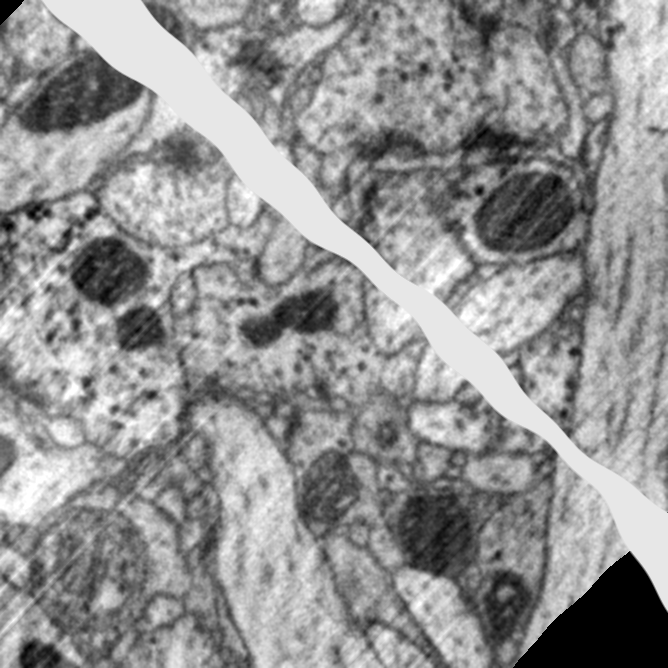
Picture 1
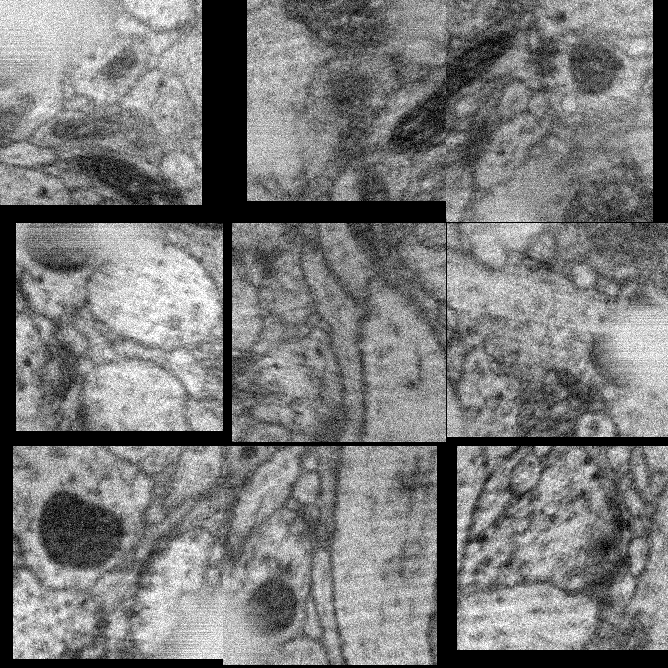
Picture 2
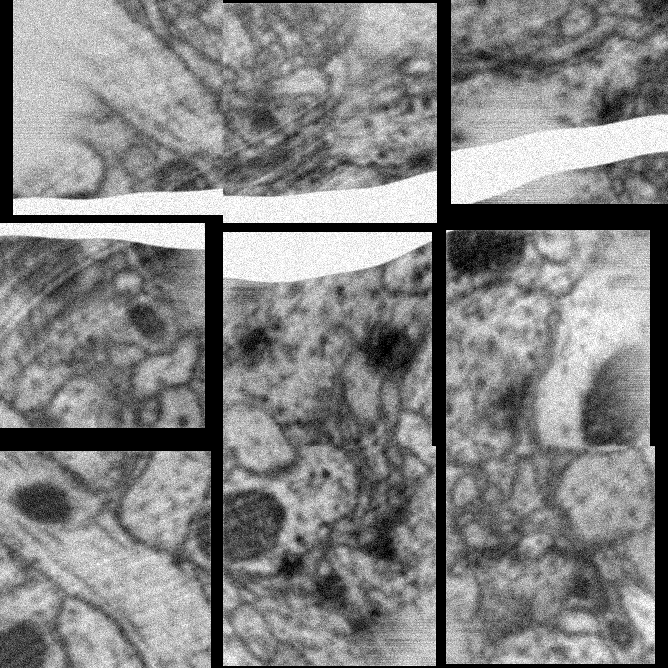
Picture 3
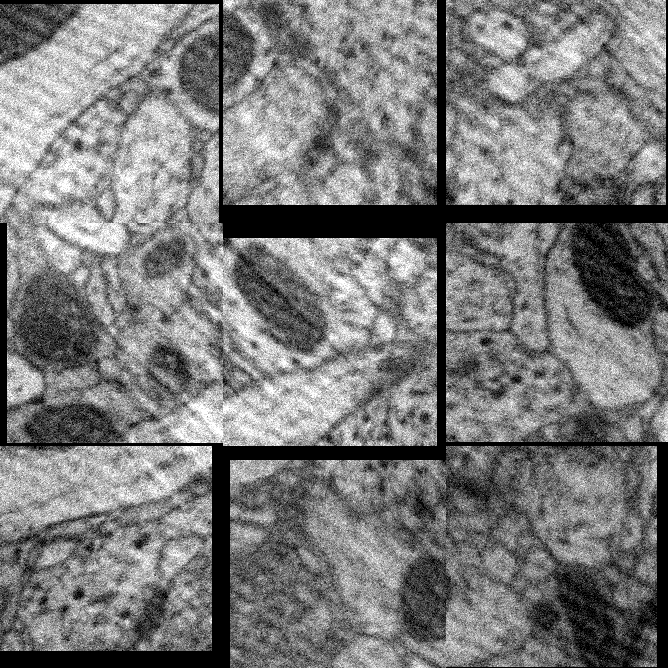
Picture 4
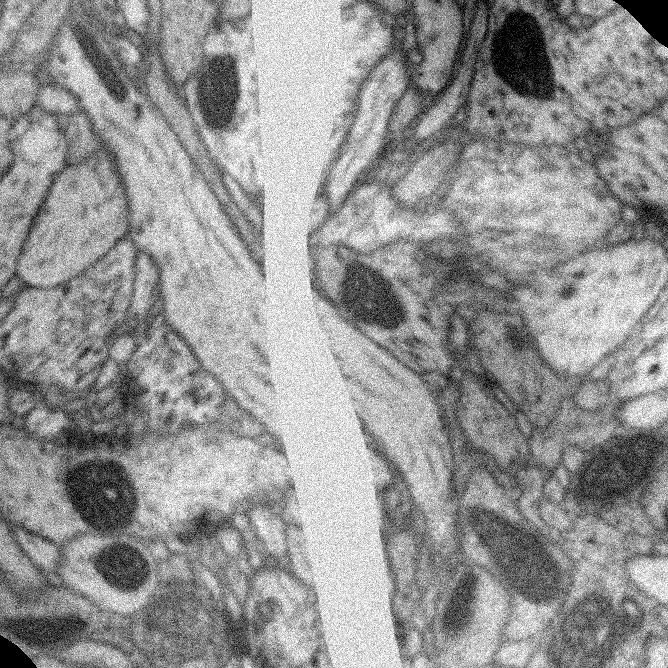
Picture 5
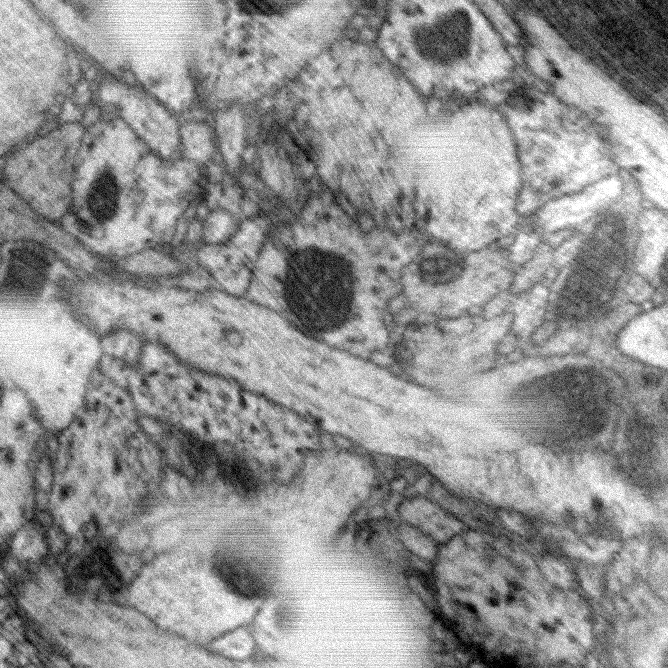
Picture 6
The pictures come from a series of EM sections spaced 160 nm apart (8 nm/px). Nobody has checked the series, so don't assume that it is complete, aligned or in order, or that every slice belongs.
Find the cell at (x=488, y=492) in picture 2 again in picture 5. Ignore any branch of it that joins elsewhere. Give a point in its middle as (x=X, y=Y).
(x=145, y=293)

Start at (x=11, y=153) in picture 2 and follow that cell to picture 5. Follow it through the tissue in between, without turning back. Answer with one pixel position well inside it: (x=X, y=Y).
(x=650, y=412)

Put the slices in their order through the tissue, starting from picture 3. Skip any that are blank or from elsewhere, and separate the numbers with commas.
3, 1, 4, 6, 5, 2

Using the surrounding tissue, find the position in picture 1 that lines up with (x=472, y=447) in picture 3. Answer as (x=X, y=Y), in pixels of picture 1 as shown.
(x=258, y=114)

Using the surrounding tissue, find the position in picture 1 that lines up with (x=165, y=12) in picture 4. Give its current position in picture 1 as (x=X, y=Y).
(x=626, y=201)

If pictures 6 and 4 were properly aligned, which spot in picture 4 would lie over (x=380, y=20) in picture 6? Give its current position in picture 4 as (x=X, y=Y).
(x=261, y=37)

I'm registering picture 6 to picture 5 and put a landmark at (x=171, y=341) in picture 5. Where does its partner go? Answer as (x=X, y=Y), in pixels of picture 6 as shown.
(x=216, y=392)

